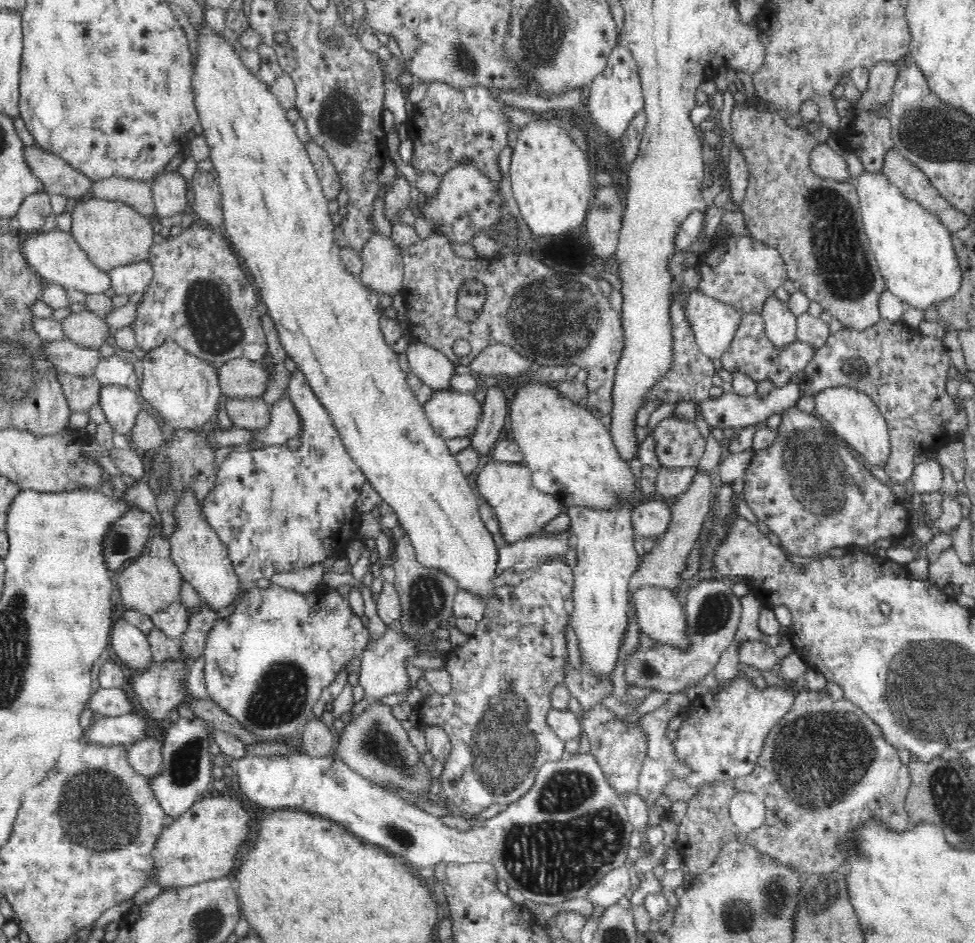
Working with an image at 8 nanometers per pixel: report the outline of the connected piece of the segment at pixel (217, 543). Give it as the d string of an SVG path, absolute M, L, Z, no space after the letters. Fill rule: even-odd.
M180 496L178 500L175 512L178 520L176 531L168 538L171 544L171 559L179 568L184 582L198 593L203 605L214 614L232 604L236 606L241 600L240 585L244 582L234 570L226 545L208 528L202 517L202 510L196 509L192 496Z

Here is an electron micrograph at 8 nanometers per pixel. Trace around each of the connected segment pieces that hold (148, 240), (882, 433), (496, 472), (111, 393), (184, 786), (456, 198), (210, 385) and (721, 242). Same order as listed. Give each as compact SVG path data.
M83 198L72 202L69 210L72 213L72 237L100 270L108 273L115 266L149 259L155 235L152 221L140 215L132 206L119 201Z
M826 386L813 394L815 402L815 414L820 414L836 434L848 442L854 450L866 458L867 464L878 469L882 469L882 464L887 460L888 429L883 414L878 406L870 398L869 394L858 390L852 386Z
M492 460L487 462L471 482L479 492L478 498L484 499L494 511L503 537L509 544L531 538L532 532L538 532L544 522L554 518L563 509L555 496L537 490L531 477L531 470L525 464Z
M116 385L101 387L99 404L113 432L129 437L141 410L135 390Z
M194 714L196 718L178 718L176 722L170 724L168 734L163 742L164 770L161 777L151 779L154 793L158 797L164 814L178 820L192 804L197 801L201 793L210 784L212 775L212 754L210 753L210 742L214 740L210 723L202 717Z
M458 165L456 170L446 174L446 178L441 180L442 193L436 200L426 199L417 208L420 216L437 220L442 225L440 230L445 230L447 237L452 237L452 241L467 244L467 240L475 233L484 232L498 223L505 215L497 212L499 204L499 194L495 192L493 186L484 175L477 172L472 165Z
M171 338L146 351L141 361L143 379L140 392L145 401L156 408L170 429L194 429L214 422L222 392L217 370L209 362L190 354Z
M725 236L710 240L710 249L698 254L695 267L698 269L698 285L693 289L745 314L762 314L774 290L787 280L785 264L777 249L768 247L751 237Z

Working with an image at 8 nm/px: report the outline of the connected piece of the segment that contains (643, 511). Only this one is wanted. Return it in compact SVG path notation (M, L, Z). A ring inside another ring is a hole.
M645 499L632 509L632 531L636 536L650 538L661 536L670 522L670 508L660 499Z

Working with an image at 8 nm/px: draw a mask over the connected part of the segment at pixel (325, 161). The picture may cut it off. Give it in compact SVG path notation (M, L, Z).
M312 141L305 143L304 146L314 165L315 174L319 179L325 198L327 200L336 199L341 185L339 184L339 175L329 154L323 147Z

